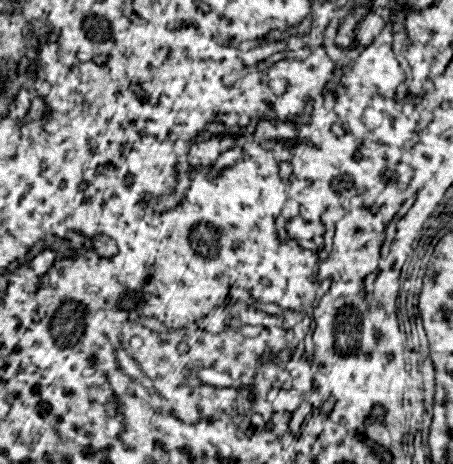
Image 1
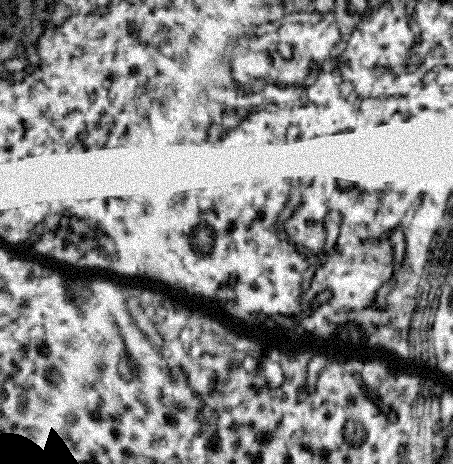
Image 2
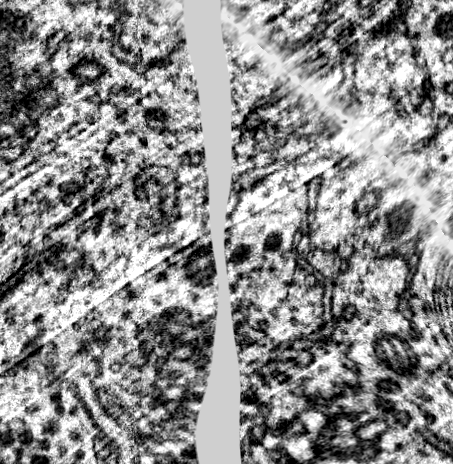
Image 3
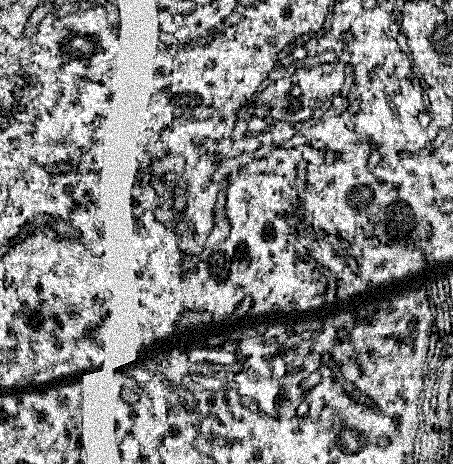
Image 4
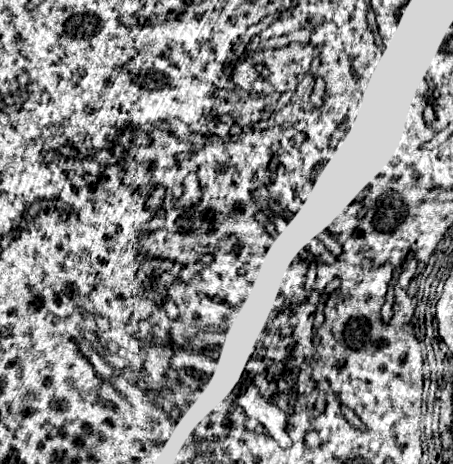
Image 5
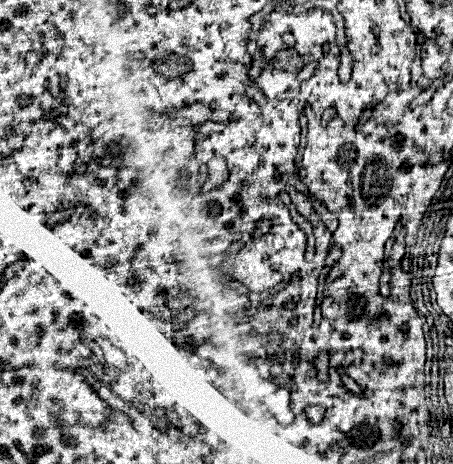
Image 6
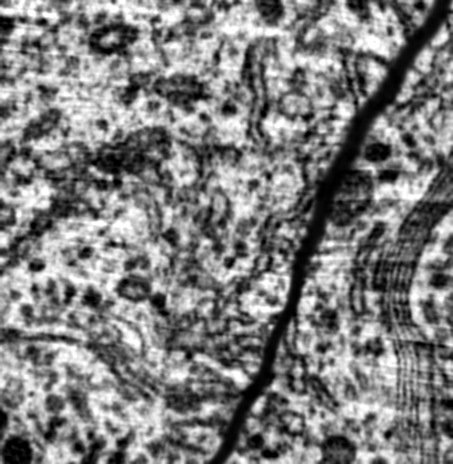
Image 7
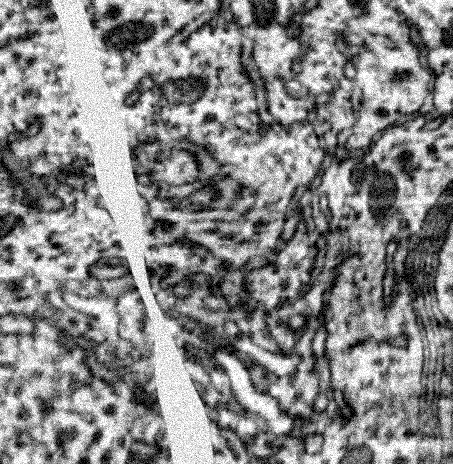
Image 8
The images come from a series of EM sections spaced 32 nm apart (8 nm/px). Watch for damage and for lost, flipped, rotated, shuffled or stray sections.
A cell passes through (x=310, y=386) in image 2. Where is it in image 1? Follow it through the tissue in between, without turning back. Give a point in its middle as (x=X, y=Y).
(x=295, y=424)

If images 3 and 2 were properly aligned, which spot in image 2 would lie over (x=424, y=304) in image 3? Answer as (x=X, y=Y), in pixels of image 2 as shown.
(x=406, y=295)

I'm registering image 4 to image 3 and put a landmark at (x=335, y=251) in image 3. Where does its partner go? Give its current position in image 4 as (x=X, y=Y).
(x=339, y=242)

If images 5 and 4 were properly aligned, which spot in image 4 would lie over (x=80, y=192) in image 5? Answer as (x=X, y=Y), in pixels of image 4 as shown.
(x=83, y=210)

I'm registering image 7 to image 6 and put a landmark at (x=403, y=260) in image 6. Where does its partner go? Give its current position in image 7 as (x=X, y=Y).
(x=377, y=271)

